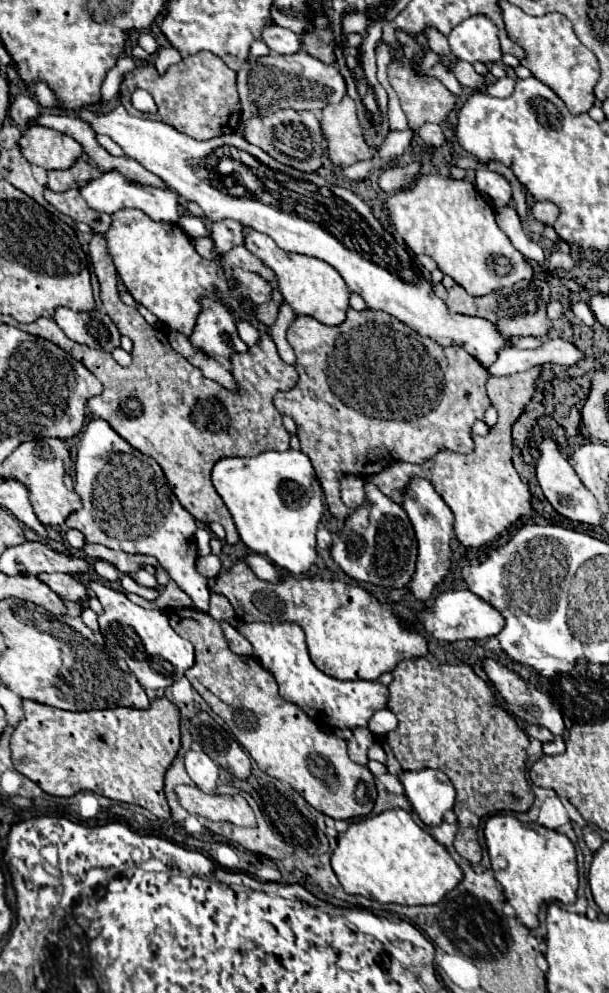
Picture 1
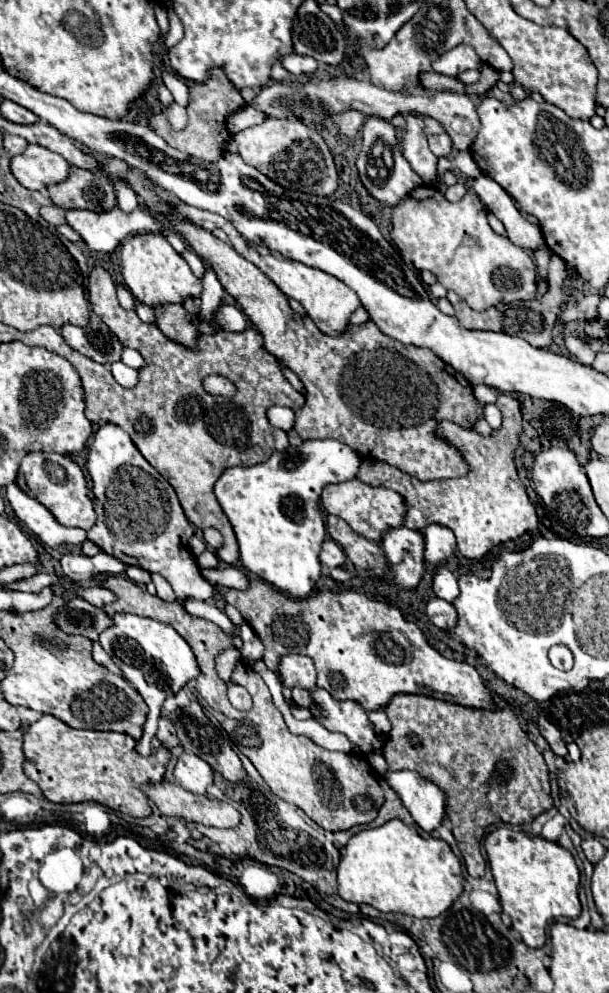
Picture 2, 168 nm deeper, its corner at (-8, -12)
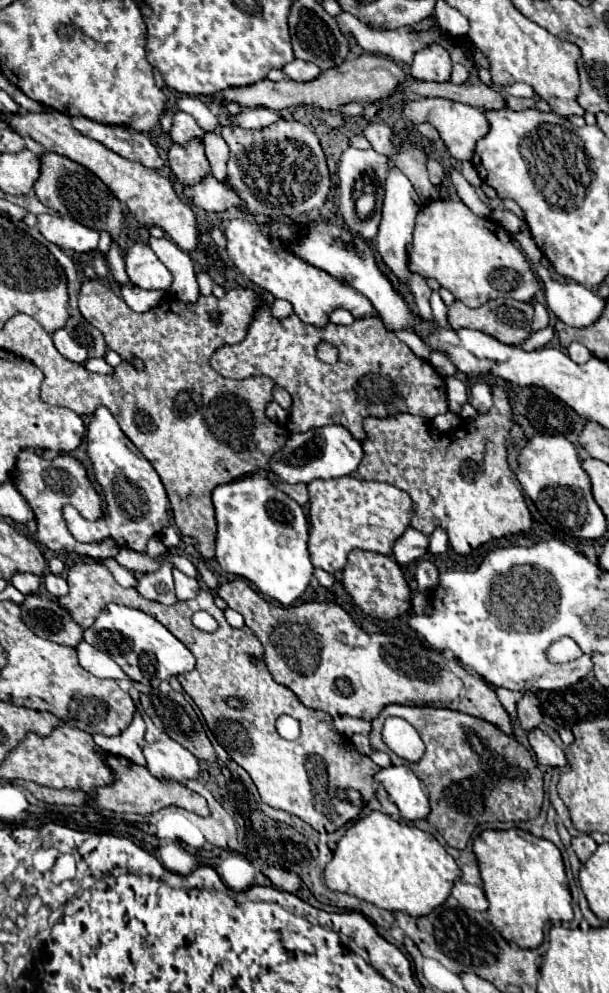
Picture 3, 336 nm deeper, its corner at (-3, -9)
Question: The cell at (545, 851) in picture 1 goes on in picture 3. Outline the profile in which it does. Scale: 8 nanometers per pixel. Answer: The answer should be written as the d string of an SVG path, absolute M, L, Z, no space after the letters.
M486 829L474 839L474 855L480 867L480 875L484 881L484 893L488 899L488 921L490 925L508 941L516 943L522 949L536 949L544 939L544 923L546 921L572 921L572 907L570 907L570 889L564 873L564 863L558 847L546 839L534 837L522 829Z

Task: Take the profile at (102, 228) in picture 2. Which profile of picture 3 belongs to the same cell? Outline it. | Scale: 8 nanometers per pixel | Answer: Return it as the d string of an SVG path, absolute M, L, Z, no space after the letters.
M36 215L36 219L36 229L42 233L42 237L62 251L88 253L98 245L100 233L84 225L76 225L76 221L68 221L60 215Z

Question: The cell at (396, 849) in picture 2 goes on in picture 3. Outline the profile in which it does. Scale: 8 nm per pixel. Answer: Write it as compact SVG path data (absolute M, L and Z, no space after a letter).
M372 811L370 815L358 819L346 831L346 835L338 841L332 861L324 869L324 881L332 891L348 893L362 901L374 903L380 909L402 911L412 917L428 915L432 909L440 907L452 891L452 879L460 879L460 875L462 871L456 865L456 861L430 833L424 833L408 823L398 823L380 811Z

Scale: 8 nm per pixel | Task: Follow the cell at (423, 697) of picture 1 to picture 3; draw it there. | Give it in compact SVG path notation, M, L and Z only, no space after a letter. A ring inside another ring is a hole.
M388 705L372 721L370 733L372 749L390 755L394 765L410 767L428 789L430 815L426 821L444 837L454 849L464 849L474 829L490 821L528 821L536 819L542 807L542 771L534 757L514 739L504 735L492 723L436 707L408 707ZM388 717L406 719L422 737L426 753L418 763L400 759L380 737L382 725Z

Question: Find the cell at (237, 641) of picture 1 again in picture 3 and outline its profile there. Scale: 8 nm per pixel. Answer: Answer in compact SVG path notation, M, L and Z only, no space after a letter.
M48 595L26 597L20 605L20 617L42 639L76 647L82 641L82 629Z

